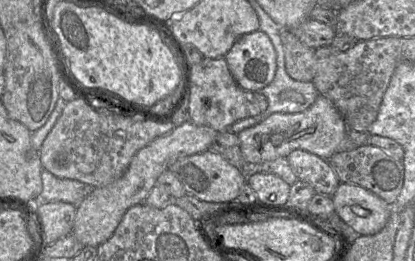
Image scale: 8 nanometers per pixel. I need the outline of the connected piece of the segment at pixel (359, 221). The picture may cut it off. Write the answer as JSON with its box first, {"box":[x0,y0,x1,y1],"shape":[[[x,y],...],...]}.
{"box":[332,183,392,235],"shape":[[[340,183],[332,195],[336,215],[359,235],[373,235],[386,225],[392,207],[371,191]]]}

